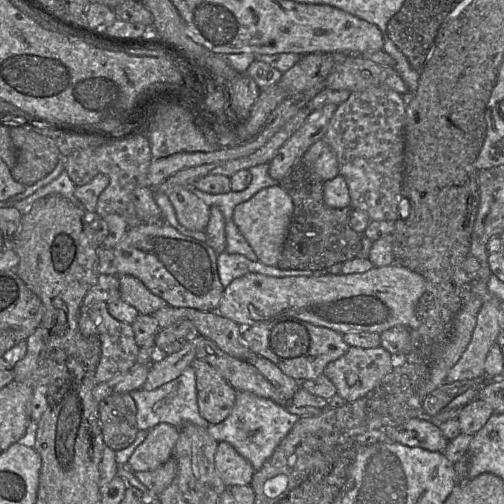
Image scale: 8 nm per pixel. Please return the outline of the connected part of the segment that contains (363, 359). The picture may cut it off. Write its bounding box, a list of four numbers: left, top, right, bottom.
[323,347,395,402]

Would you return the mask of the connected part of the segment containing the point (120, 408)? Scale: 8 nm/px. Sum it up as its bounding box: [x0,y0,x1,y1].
[98,393,138,451]

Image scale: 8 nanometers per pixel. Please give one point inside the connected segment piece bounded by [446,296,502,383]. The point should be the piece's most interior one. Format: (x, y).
(471, 365)

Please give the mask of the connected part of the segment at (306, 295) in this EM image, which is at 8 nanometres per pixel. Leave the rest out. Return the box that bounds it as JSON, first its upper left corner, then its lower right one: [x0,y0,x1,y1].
[216,264,427,334]

